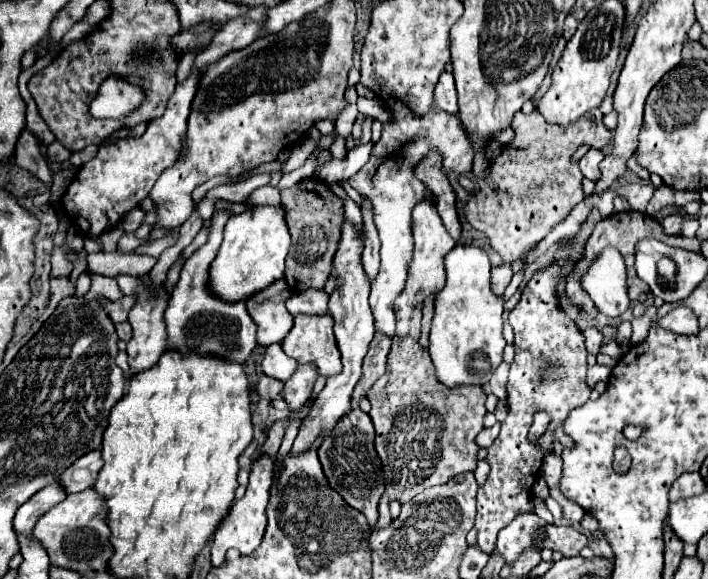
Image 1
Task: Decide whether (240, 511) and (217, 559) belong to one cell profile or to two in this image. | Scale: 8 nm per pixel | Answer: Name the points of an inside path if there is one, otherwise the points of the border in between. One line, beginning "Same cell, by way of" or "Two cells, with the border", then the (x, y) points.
Same cell, by way of (226, 535)

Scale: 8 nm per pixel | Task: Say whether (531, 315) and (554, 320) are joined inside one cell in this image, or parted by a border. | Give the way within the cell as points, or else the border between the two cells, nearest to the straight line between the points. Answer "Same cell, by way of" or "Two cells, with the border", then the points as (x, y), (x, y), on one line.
Same cell, by way of (542, 322)

